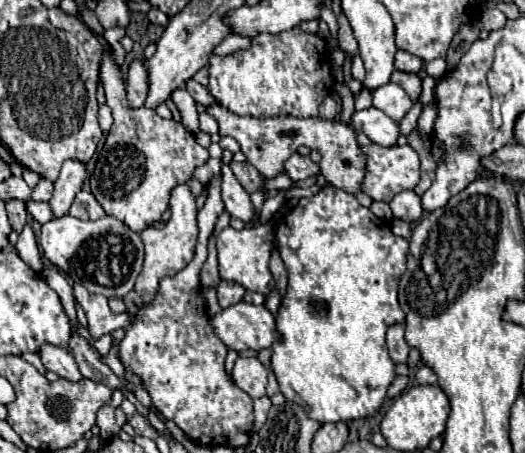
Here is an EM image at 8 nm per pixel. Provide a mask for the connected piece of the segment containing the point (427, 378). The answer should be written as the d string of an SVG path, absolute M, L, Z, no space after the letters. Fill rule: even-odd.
M420 366L420 368L418 368L416 380L418 380L418 384L436 384L436 382L438 382L436 374L434 374L432 368L428 368L428 366Z

